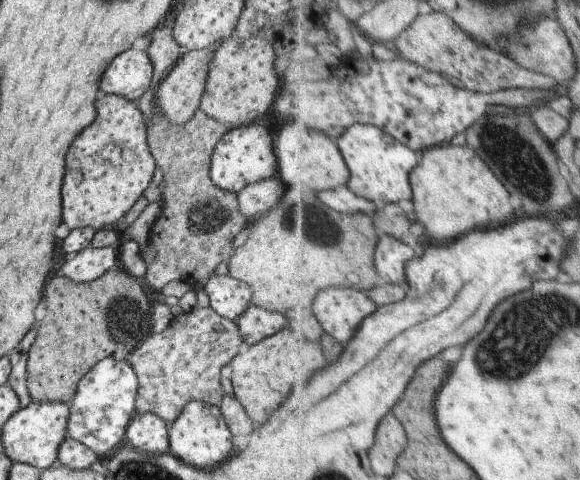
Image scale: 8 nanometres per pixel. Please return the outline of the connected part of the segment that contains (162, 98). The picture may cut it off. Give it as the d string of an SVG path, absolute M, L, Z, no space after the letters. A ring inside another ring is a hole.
M212 45L203 49L189 50L187 53L184 53L158 83L153 101L157 103L159 111L163 113L163 117L169 123L181 125L198 110L203 86L205 85L205 77L207 77L207 65L209 65L209 61L213 57L215 48L216 45Z

